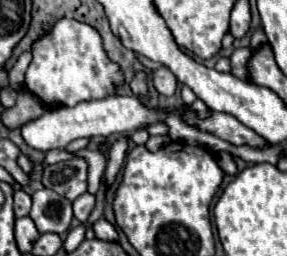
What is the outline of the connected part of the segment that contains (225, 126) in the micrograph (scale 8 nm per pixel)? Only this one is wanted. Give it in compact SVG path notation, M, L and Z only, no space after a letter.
M211 112L209 120L197 120L193 114L185 116L191 124L197 124L201 130L213 132L221 140L233 144L233 146L251 146L251 148L265 148L269 142L263 140L257 132L241 124L235 116L221 114L221 112Z

